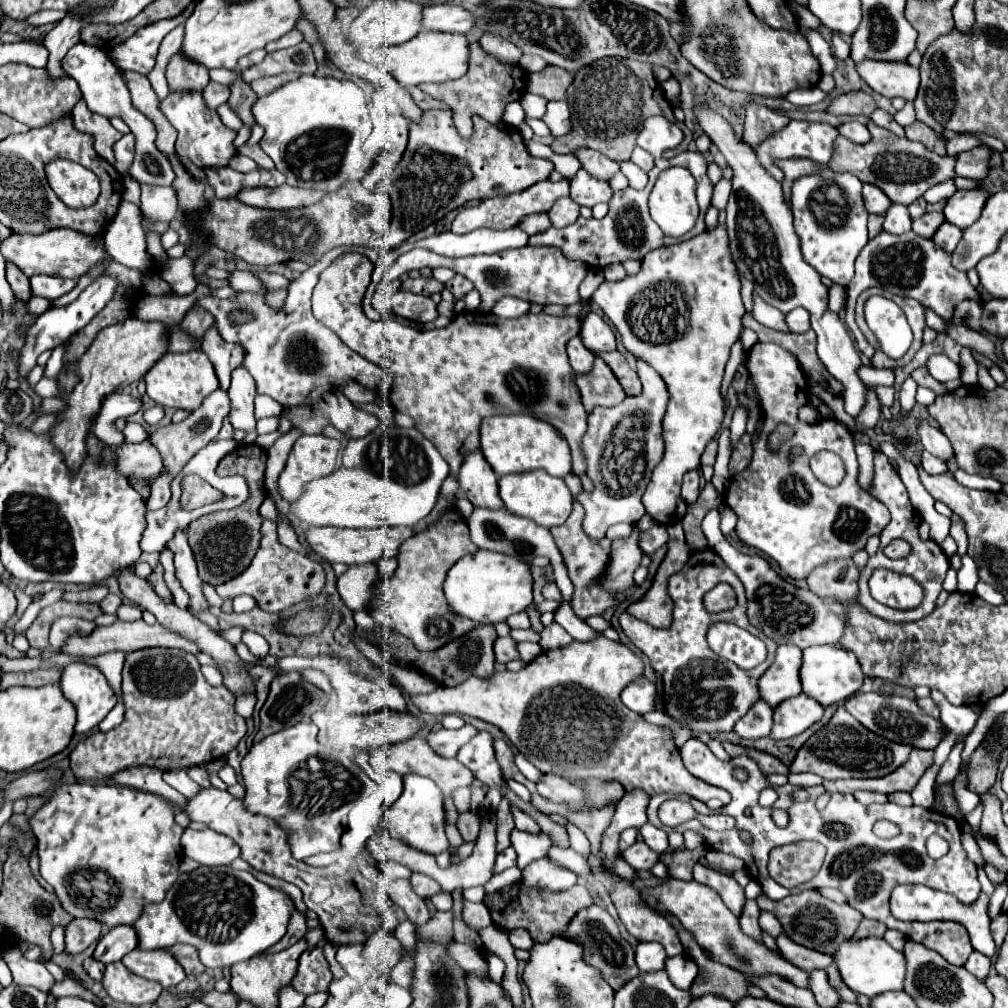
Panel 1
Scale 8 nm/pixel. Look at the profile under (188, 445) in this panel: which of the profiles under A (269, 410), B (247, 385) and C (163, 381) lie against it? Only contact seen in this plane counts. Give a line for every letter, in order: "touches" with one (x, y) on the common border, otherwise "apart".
A: apart
B: touches (228, 404)
C: touches (203, 399)

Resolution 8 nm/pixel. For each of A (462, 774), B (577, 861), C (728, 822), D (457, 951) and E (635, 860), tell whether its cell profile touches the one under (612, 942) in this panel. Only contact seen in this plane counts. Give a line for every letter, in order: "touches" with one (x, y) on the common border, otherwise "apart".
A: apart
B: apart
C: apart
D: apart
E: apart

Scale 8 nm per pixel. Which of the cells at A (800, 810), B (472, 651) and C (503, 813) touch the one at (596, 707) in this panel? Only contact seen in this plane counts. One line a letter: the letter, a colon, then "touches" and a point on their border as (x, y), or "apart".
A: touches (704, 780)
B: touches (465, 679)
C: apart

